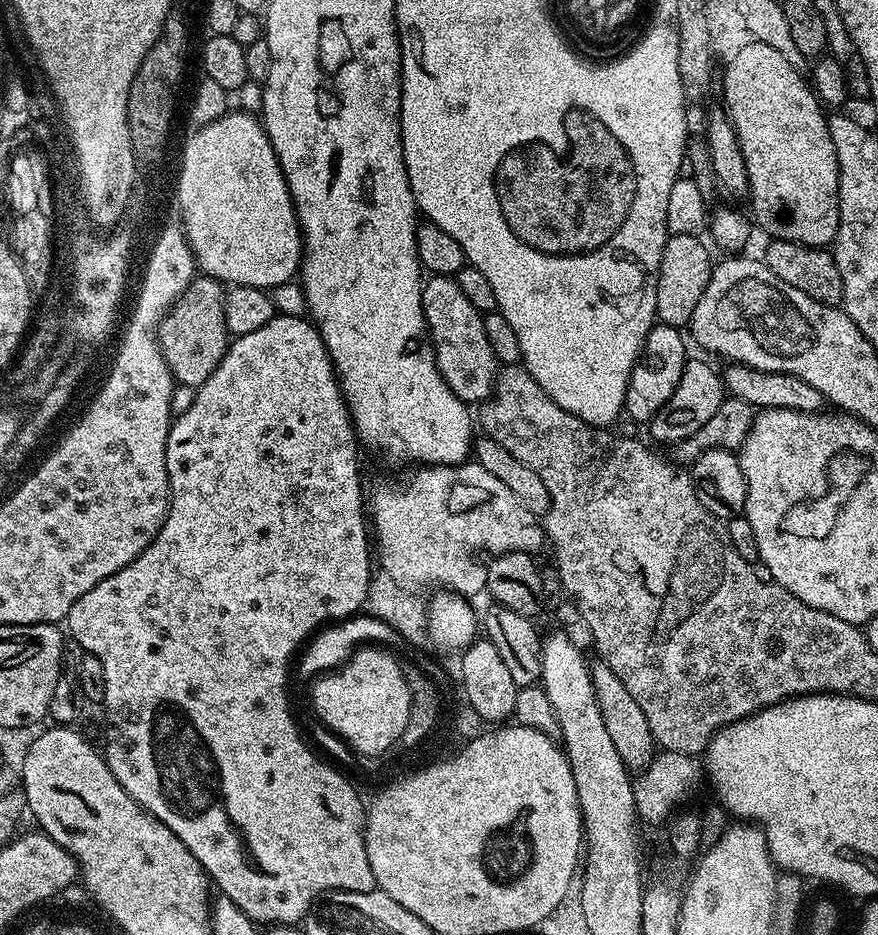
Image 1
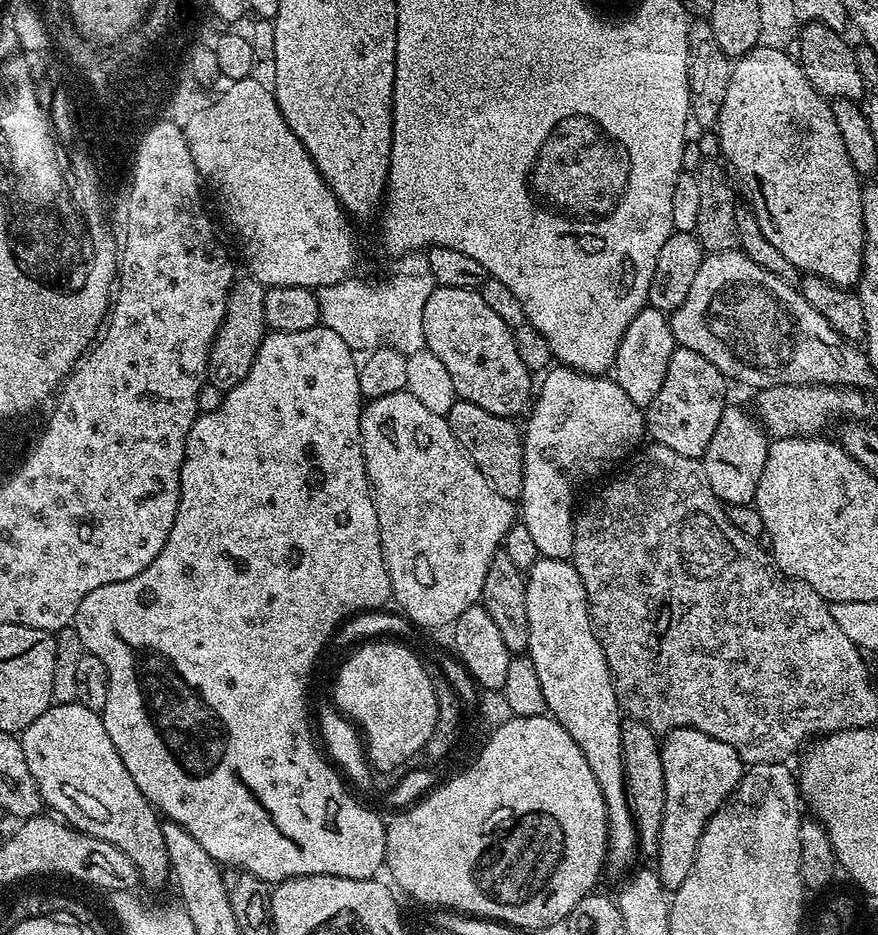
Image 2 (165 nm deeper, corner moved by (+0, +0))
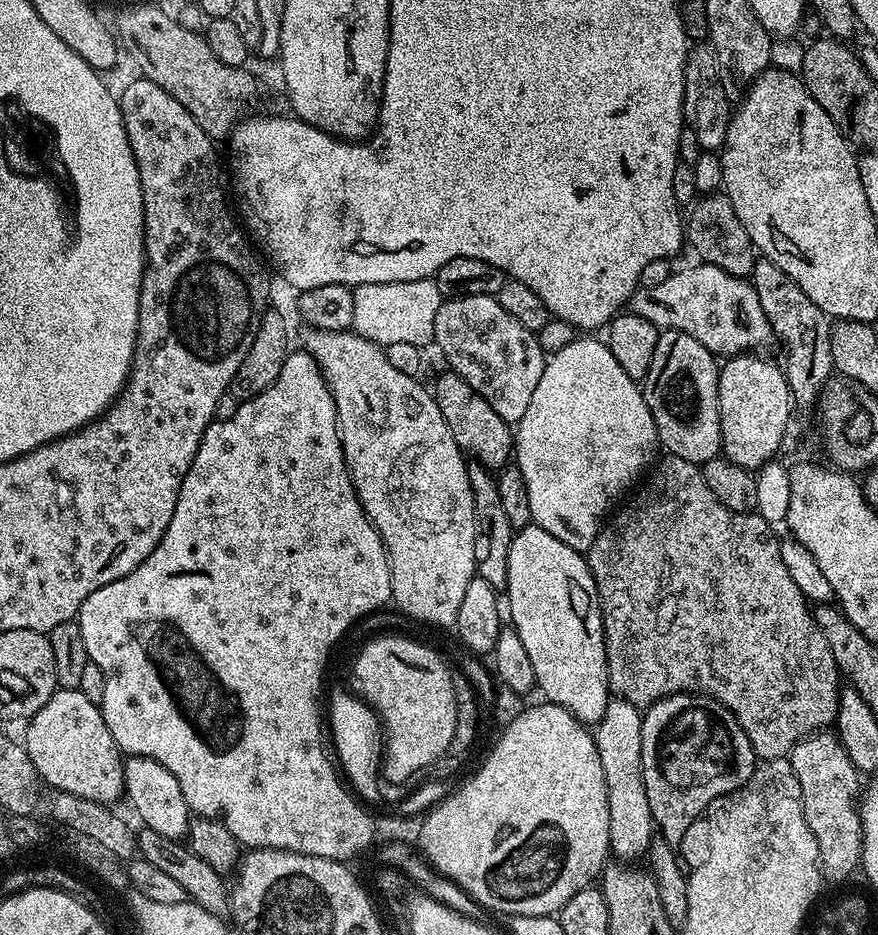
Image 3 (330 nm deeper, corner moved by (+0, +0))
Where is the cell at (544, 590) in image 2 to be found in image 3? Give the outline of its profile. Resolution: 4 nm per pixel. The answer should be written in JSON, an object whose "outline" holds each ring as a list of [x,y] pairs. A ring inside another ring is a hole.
{"outline":[[[529,524],[528,527],[519,529],[513,535],[512,545],[508,551],[508,587],[506,589],[506,612],[512,615],[511,627],[516,629],[518,638],[522,638],[526,651],[530,654],[530,663],[534,665],[534,678],[536,688],[541,692],[543,699],[549,704],[562,706],[574,718],[585,726],[595,726],[600,723],[600,719],[606,714],[606,706],[610,699],[610,689],[608,686],[608,663],[606,662],[606,642],[604,641],[604,615],[600,609],[600,599],[596,583],[592,577],[592,572],[588,568],[588,561],[581,553],[575,552],[566,542],[558,542],[554,534],[546,534],[537,524]]]}

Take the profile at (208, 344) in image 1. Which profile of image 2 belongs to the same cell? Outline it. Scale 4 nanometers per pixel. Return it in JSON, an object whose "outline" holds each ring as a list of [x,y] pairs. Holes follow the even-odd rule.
{"outline":[[[244,274],[233,283],[228,292],[228,305],[218,334],[212,343],[208,355],[207,383],[218,386],[224,393],[230,391],[254,366],[258,346],[264,341],[268,323],[266,322],[266,302],[264,301],[265,285],[260,284],[250,274]],[[244,276],[244,277],[243,277]]]}

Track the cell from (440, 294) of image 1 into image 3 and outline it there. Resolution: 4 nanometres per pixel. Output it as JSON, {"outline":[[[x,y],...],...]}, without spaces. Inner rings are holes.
{"outline":[[[453,296],[438,306],[438,314],[434,317],[434,344],[440,347],[448,363],[445,365],[466,378],[466,382],[470,382],[470,386],[474,386],[474,390],[478,390],[478,394],[494,406],[494,411],[505,422],[513,426],[520,423],[522,414],[526,414],[526,409],[530,407],[530,397],[538,387],[546,363],[546,353],[536,340],[535,332],[526,330],[518,318],[510,318],[495,296]]]}

